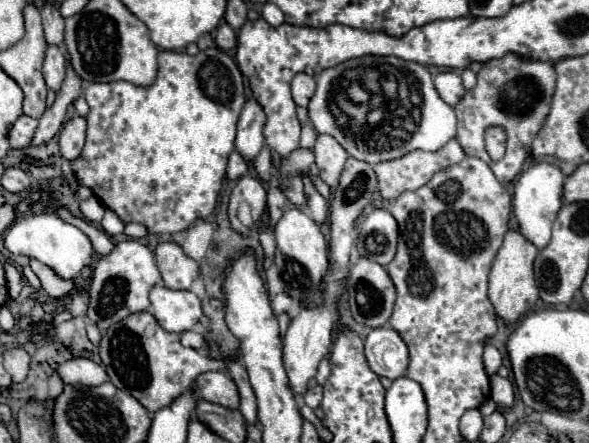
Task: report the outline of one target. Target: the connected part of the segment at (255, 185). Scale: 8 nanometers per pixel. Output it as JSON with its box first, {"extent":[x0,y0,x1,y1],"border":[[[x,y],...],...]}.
{"extent":[228,174,266,234],"border":[[[250,174],[242,176],[232,190],[230,206],[228,206],[228,216],[230,216],[232,228],[238,230],[240,234],[250,234],[250,228],[246,228],[238,220],[238,204],[242,200],[246,200],[252,206],[252,218],[254,218],[254,222],[258,222],[258,218],[262,216],[262,212],[266,208],[266,188],[258,176],[250,176]]]}

